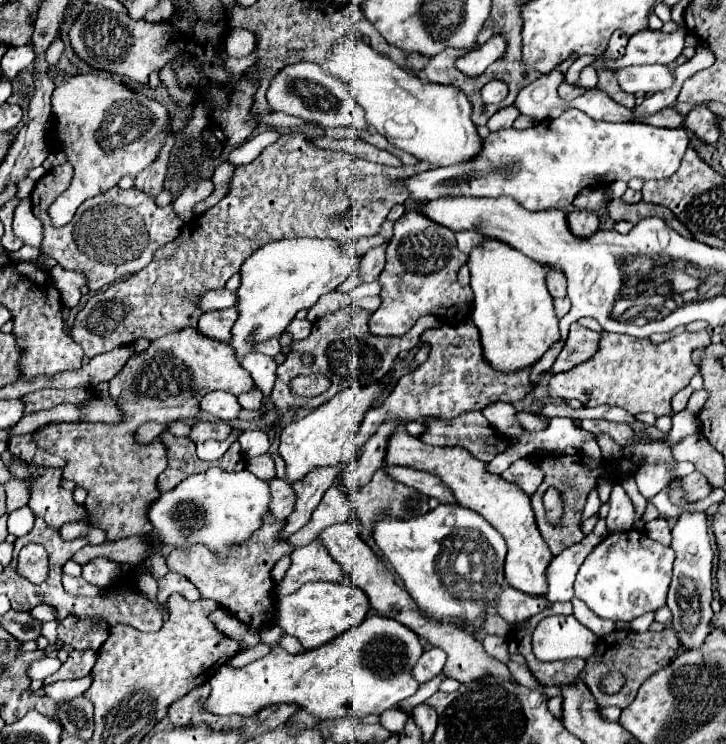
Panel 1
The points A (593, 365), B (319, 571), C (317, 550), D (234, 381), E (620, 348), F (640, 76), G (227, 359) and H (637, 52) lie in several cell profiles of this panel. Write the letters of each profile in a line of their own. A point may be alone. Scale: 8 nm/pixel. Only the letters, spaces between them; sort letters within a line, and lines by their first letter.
A E
B C
D G
F
H

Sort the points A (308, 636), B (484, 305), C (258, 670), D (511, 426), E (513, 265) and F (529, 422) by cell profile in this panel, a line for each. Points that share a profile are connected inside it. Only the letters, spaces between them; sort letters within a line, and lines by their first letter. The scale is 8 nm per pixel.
A
B E
C
D
F

